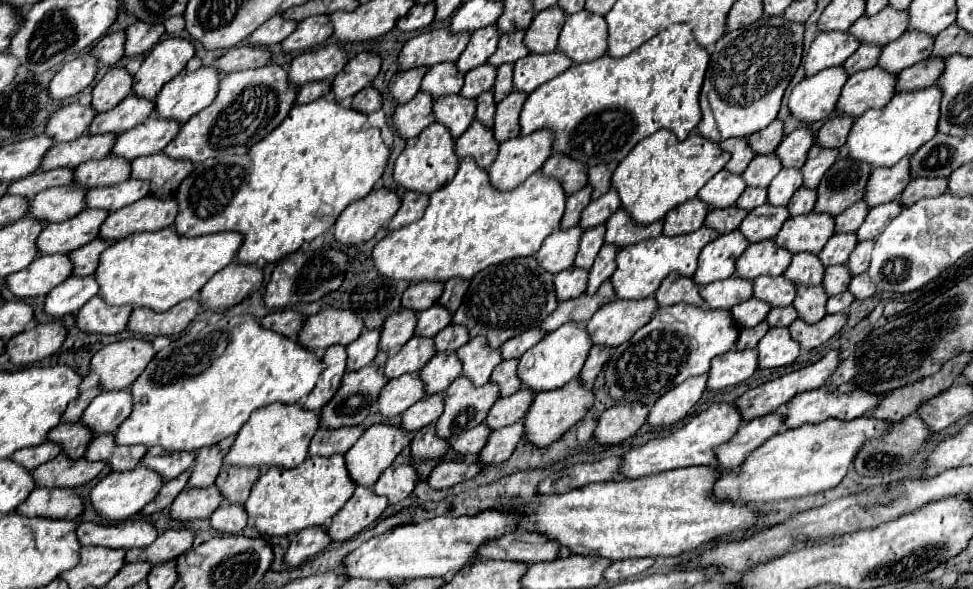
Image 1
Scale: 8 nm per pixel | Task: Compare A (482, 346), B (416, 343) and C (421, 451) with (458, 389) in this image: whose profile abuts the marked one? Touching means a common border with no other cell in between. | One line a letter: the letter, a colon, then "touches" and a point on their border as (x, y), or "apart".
A: touches (473, 383)
B: apart
C: touches (439, 435)

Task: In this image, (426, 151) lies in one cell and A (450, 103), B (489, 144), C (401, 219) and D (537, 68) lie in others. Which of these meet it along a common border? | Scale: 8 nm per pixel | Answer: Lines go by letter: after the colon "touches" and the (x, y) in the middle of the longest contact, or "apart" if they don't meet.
A: touches (447, 128)
B: touches (455, 151)
C: touches (418, 192)
D: apart

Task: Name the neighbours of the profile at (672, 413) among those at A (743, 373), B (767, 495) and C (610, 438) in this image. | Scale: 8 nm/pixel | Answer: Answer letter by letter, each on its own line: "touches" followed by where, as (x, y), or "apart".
A: touches (706, 382)
B: apart
C: touches (647, 415)

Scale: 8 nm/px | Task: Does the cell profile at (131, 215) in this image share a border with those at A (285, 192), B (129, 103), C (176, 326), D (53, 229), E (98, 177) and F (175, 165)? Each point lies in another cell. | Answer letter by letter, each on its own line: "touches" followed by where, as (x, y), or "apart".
A: touches (178, 210)
B: apart
C: apart
D: touches (102, 224)
E: apart
F: touches (160, 196)

